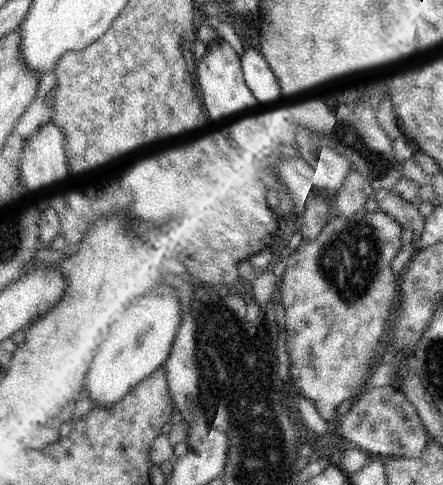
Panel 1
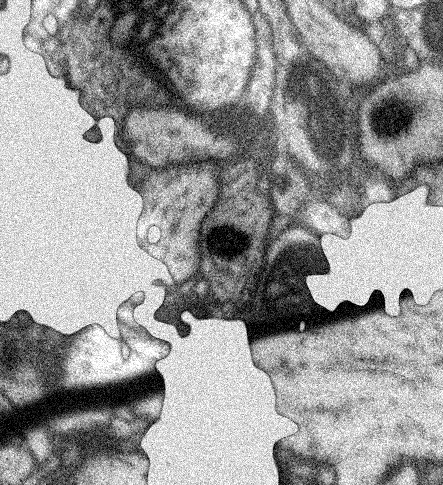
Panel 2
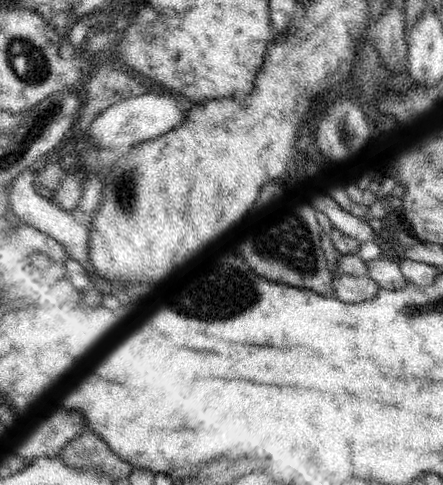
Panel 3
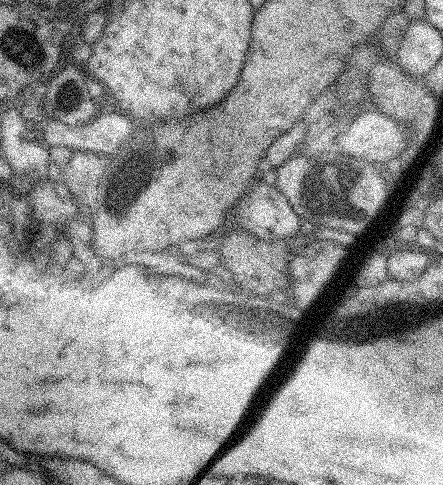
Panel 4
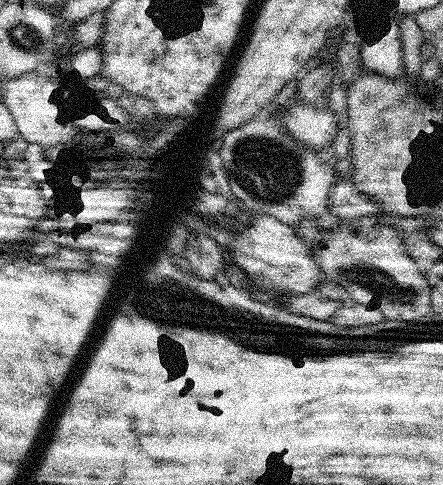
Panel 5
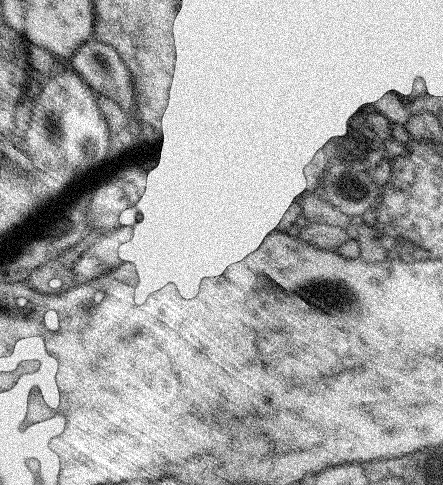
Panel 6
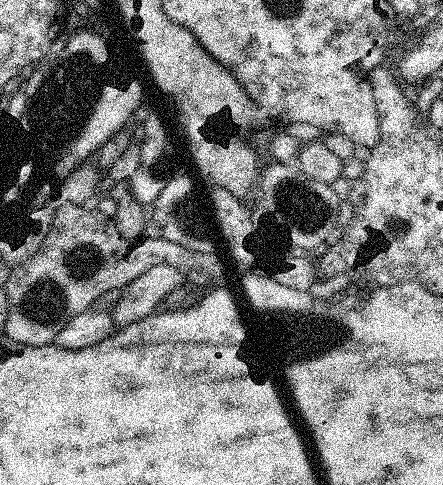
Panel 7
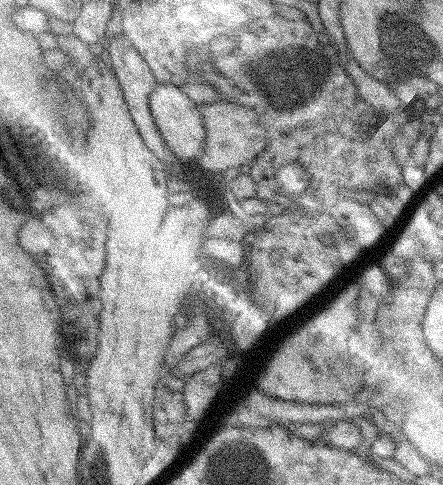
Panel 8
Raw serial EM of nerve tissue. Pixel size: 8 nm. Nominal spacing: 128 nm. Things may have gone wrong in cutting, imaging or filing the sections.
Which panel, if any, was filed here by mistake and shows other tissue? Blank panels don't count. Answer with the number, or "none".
8

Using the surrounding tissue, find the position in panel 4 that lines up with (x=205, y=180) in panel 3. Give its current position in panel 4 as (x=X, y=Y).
(x=188, y=195)

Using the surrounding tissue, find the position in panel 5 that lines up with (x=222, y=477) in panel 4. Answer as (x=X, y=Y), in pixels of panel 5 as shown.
(x=210, y=484)

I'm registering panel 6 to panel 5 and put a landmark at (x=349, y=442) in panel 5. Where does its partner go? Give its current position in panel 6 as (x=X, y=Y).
(x=66, y=448)

